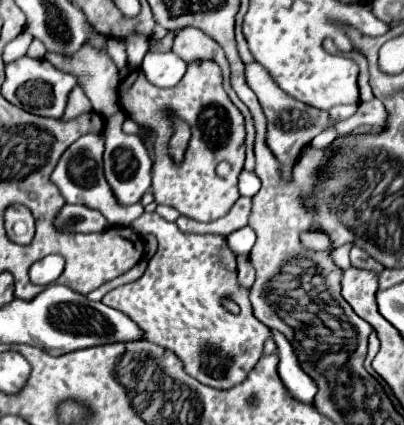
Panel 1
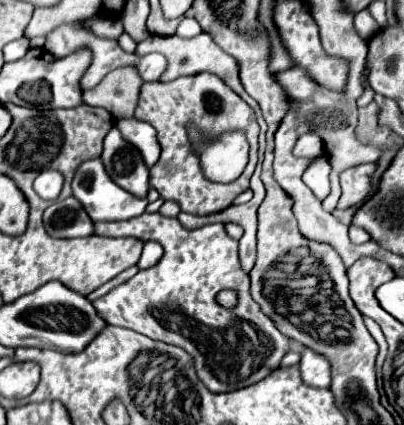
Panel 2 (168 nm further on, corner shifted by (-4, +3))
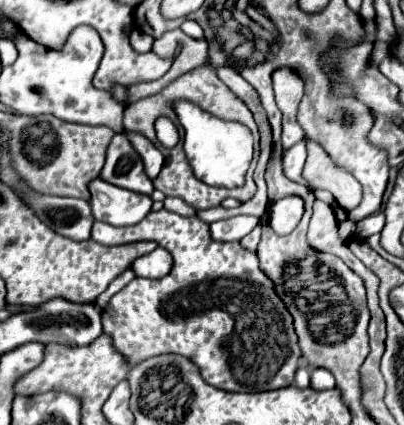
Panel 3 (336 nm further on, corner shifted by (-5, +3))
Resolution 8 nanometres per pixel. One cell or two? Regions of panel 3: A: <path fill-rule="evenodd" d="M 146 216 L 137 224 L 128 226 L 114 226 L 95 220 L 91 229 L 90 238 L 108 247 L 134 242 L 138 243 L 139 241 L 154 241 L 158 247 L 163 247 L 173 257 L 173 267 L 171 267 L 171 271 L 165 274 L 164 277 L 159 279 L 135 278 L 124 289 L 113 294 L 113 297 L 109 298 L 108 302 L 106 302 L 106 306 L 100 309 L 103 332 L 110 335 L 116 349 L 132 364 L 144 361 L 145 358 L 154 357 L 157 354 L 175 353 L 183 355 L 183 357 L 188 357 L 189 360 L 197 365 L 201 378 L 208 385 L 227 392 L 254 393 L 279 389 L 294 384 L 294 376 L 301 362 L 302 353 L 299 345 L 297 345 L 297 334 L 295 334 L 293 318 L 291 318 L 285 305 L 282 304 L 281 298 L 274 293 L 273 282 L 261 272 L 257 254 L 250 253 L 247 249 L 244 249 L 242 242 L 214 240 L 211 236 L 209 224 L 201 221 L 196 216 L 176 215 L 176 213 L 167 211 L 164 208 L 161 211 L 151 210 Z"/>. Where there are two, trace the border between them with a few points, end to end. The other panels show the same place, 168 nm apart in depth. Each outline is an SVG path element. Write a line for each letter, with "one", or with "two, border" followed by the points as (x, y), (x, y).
A: one

